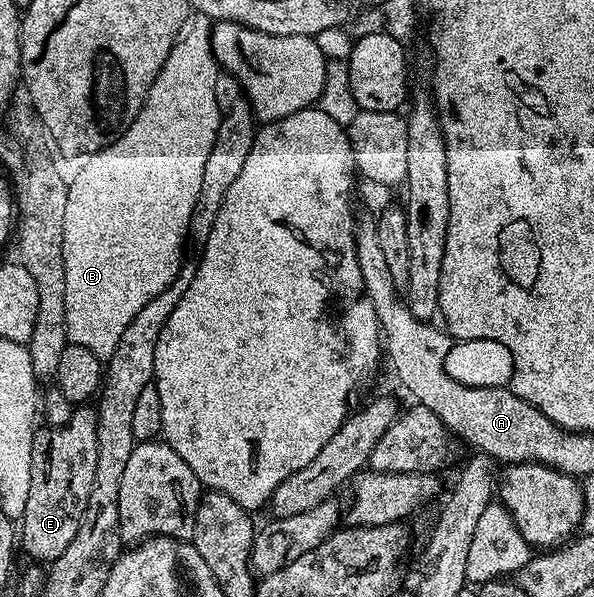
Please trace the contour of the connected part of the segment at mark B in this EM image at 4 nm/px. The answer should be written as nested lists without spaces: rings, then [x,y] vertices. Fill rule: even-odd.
[[[196,18],[185,27],[176,45],[170,50],[158,78],[154,78],[154,86],[150,86],[148,97],[144,99],[142,110],[138,118],[122,133],[110,146],[106,146],[101,152],[91,153],[83,161],[84,164],[68,183],[68,201],[66,202],[66,222],[62,230],[62,258],[66,266],[66,326],[68,327],[69,341],[78,346],[86,346],[90,354],[94,354],[101,362],[107,362],[114,354],[114,346],[118,346],[118,338],[122,338],[122,330],[134,322],[134,314],[150,302],[150,298],[158,298],[170,282],[180,272],[180,265],[185,259],[184,244],[188,240],[188,227],[190,226],[190,214],[194,210],[194,202],[198,202],[198,190],[202,186],[202,170],[206,170],[206,158],[214,146],[214,138],[218,134],[221,111],[218,102],[214,98],[214,82],[218,71],[218,62],[212,53],[212,34],[207,19]]]

